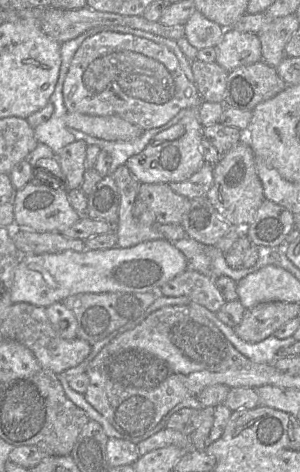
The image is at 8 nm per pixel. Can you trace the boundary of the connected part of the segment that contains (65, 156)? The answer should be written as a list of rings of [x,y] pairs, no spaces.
[[[77,140],[57,154],[56,158],[65,176],[67,190],[79,189],[84,180],[86,169],[86,153],[88,144],[85,141]]]

